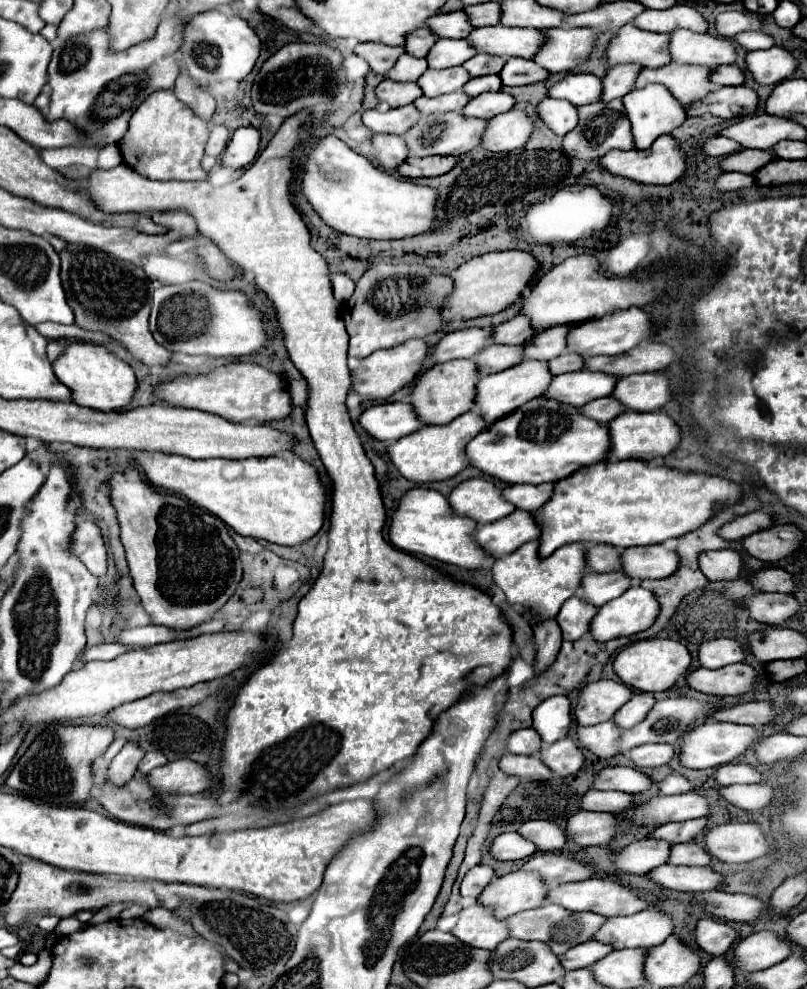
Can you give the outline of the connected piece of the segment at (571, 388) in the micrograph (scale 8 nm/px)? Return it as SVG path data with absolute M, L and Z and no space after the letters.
M568 372L558 374L548 390L548 398L560 398L560 402L568 402L572 406L584 406L596 398L610 396L616 388L618 376L604 374L604 372Z

